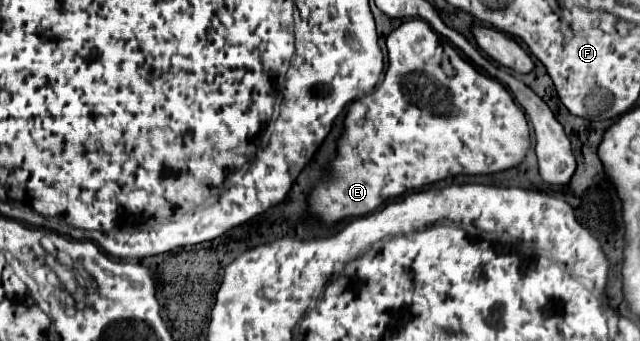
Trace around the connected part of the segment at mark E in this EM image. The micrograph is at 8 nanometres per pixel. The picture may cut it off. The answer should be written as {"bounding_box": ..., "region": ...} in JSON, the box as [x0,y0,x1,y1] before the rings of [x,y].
{"bounding_box":[310,20,530,226],"region":[[[408,20],[404,24],[400,24],[394,32],[390,32],[390,36],[386,38],[386,48],[388,48],[388,68],[384,74],[384,80],[370,92],[360,96],[358,100],[354,100],[347,110],[344,120],[344,134],[338,140],[336,160],[332,162],[332,176],[328,180],[322,180],[312,196],[310,196],[310,212],[316,214],[324,224],[332,226],[334,222],[346,218],[346,216],[362,216],[368,214],[372,210],[376,210],[384,200],[388,198],[396,198],[408,190],[432,184],[432,182],[440,182],[448,176],[456,176],[456,174],[492,174],[492,172],[500,172],[500,170],[508,170],[516,164],[522,162],[528,146],[530,146],[530,136],[528,136],[528,122],[524,112],[514,104],[514,98],[510,96],[510,92],[498,82],[490,82],[490,76],[478,72],[470,62],[466,62],[458,50],[454,46],[450,46],[446,40],[442,40],[426,22],[422,20]]]}

